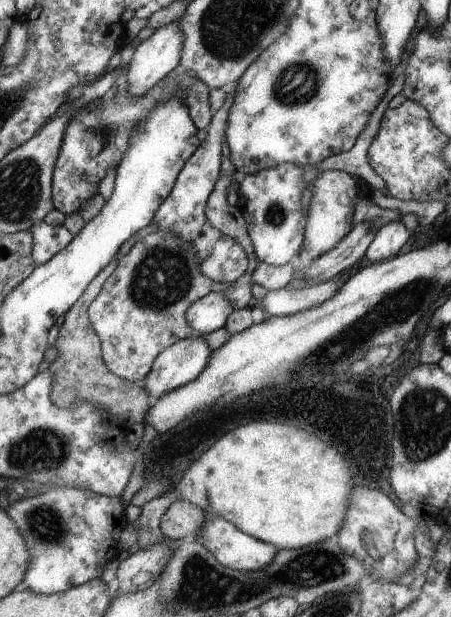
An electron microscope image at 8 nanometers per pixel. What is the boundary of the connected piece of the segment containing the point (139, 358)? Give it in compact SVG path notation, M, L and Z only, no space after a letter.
M157 231L145 236L140 241L137 241L134 246L127 252L127 254L118 261L115 270L112 272L112 275L107 278L104 282L101 292L97 295L97 298L89 305L87 309L89 320L99 337L101 348L102 348L102 357L106 367L112 372L115 373L119 378L128 380L129 382L136 382L142 384L144 378L147 376L147 373L153 368L153 362L157 360L163 351L173 346L176 342L183 341L185 339L194 339L195 337L203 336L201 332L197 332L191 322L187 320L187 312L191 305L195 301L198 301L200 298L206 296L209 293L223 293L226 294L226 297L234 304L235 308L249 307L253 305L253 293L251 293L251 288L254 286L254 283L251 282L251 278L245 274L241 280L232 283L216 283L207 277L201 271L201 263L198 259L198 254L195 252L194 246L192 244L186 243L183 239L178 236L172 235L169 232Z

